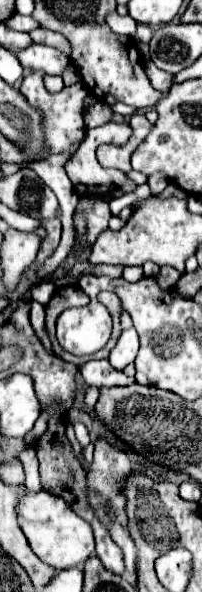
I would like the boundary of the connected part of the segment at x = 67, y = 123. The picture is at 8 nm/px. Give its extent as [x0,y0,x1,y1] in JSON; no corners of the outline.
[20,71,88,153]

